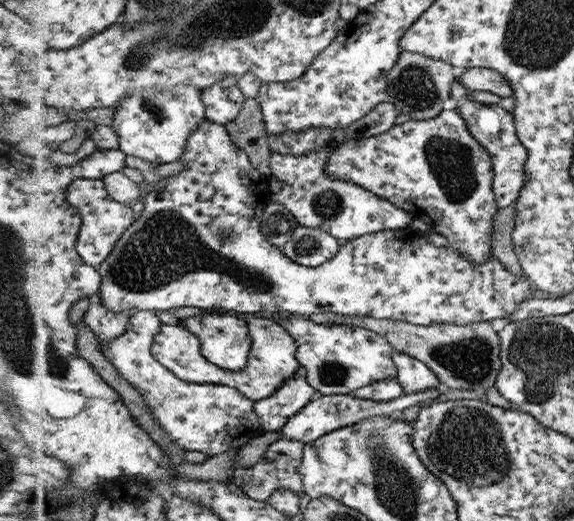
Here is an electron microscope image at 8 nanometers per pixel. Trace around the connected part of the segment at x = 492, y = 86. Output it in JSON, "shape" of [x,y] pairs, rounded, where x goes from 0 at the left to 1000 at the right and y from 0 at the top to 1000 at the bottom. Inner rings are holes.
{"shape":[[[848,131],[800,136],[796,154],[817,177],[845,175],[873,188],[892,188],[897,180],[897,173],[890,171],[890,159],[883,157],[883,146],[869,144],[869,138]]]}

